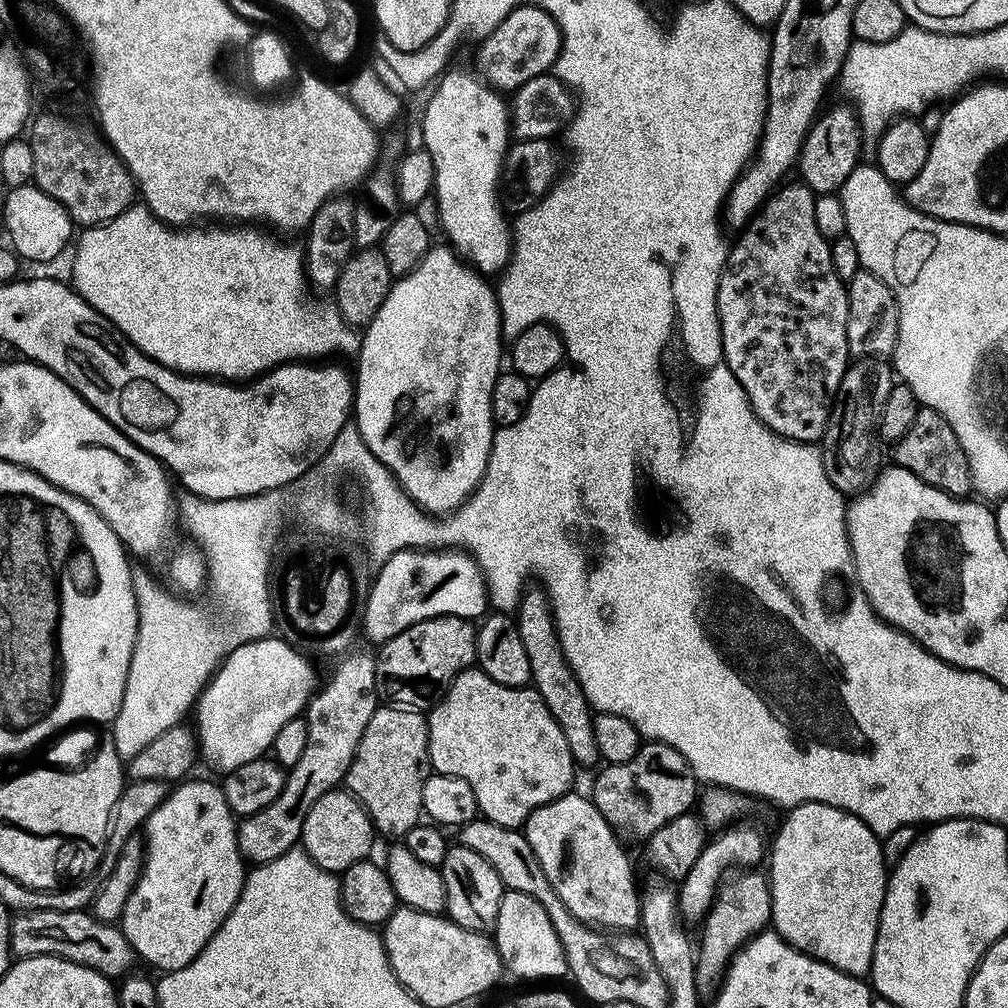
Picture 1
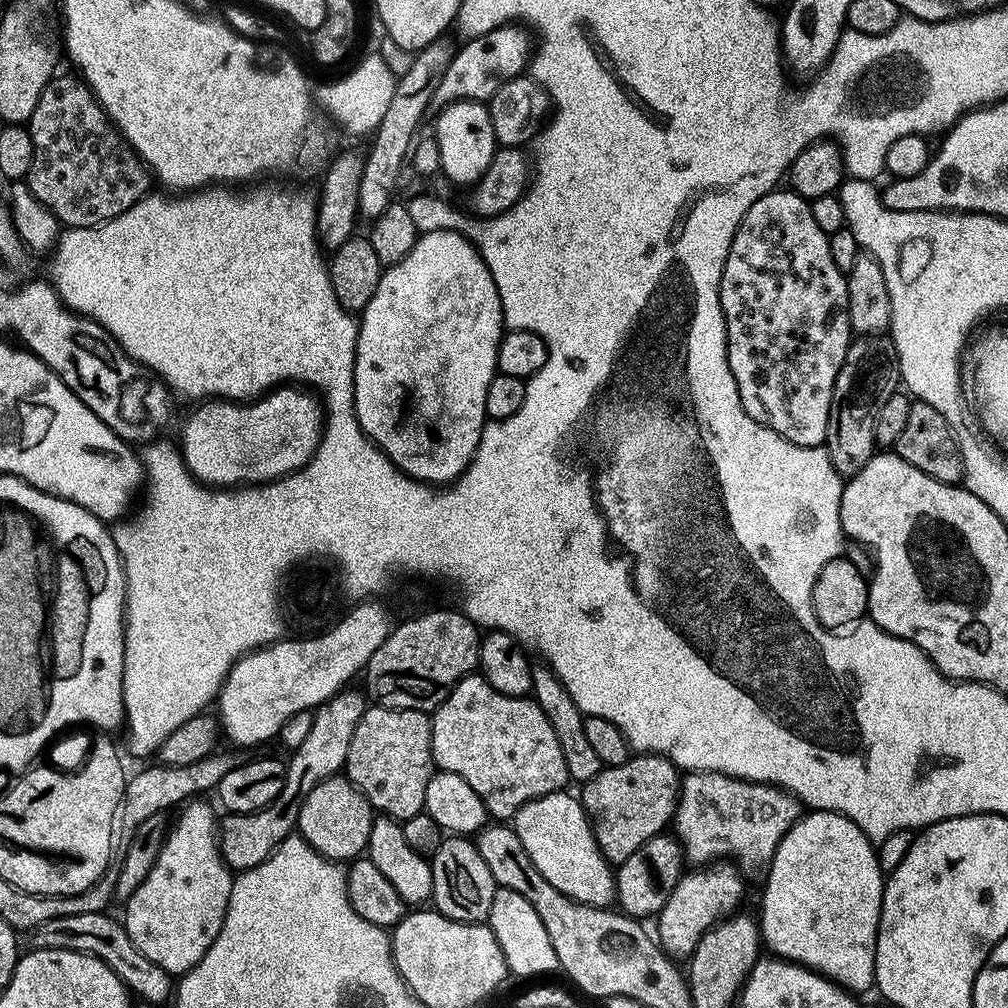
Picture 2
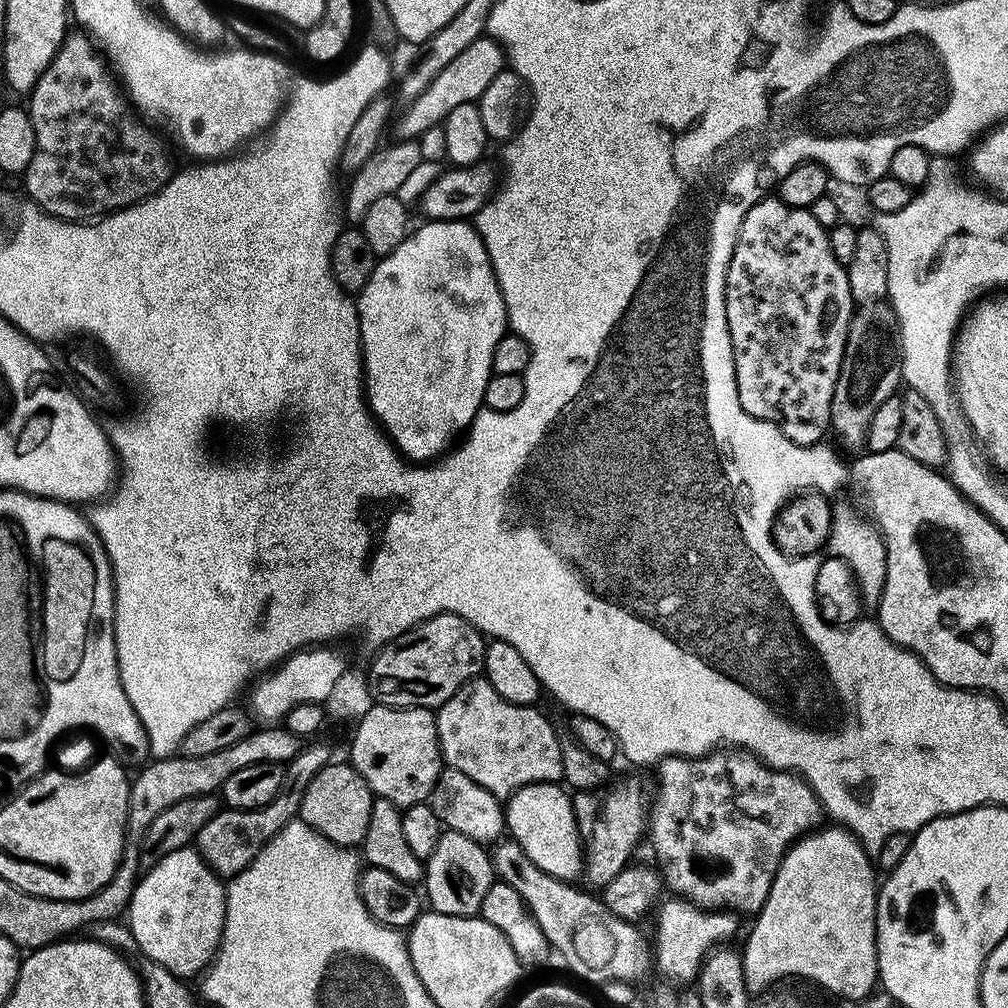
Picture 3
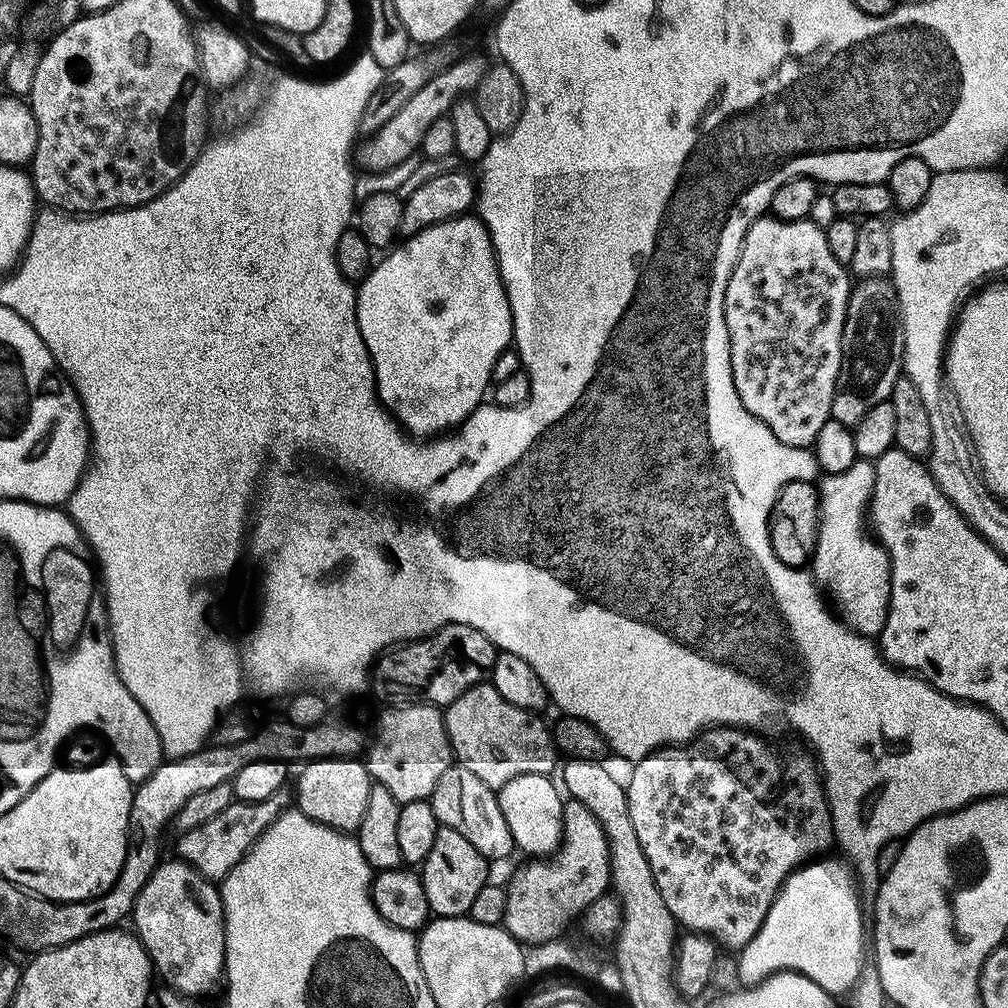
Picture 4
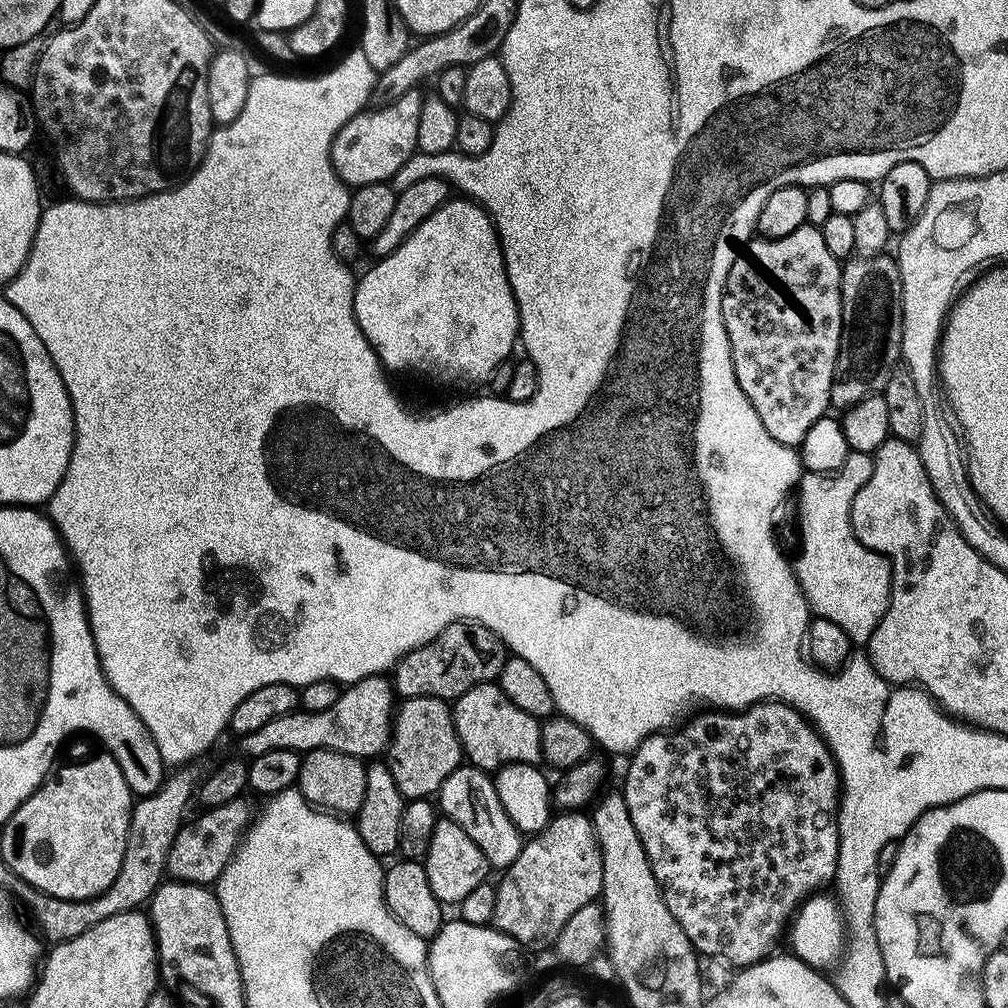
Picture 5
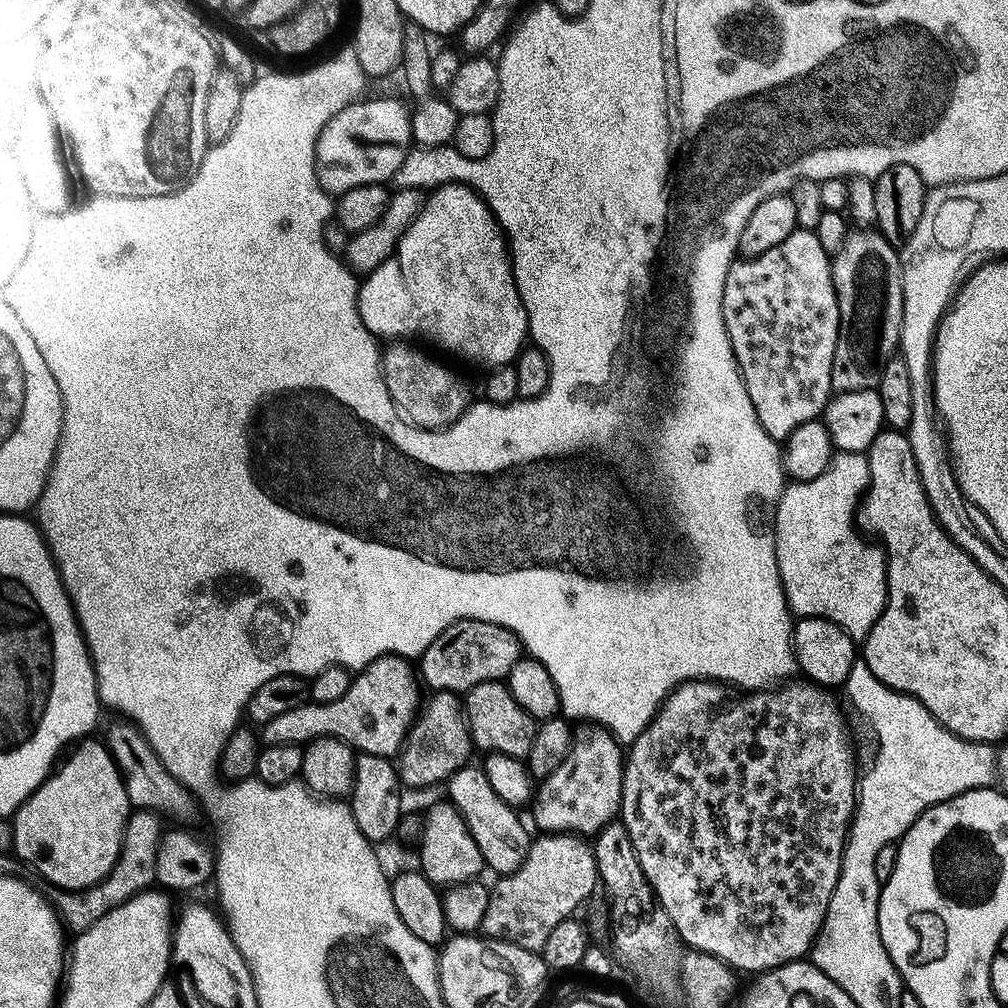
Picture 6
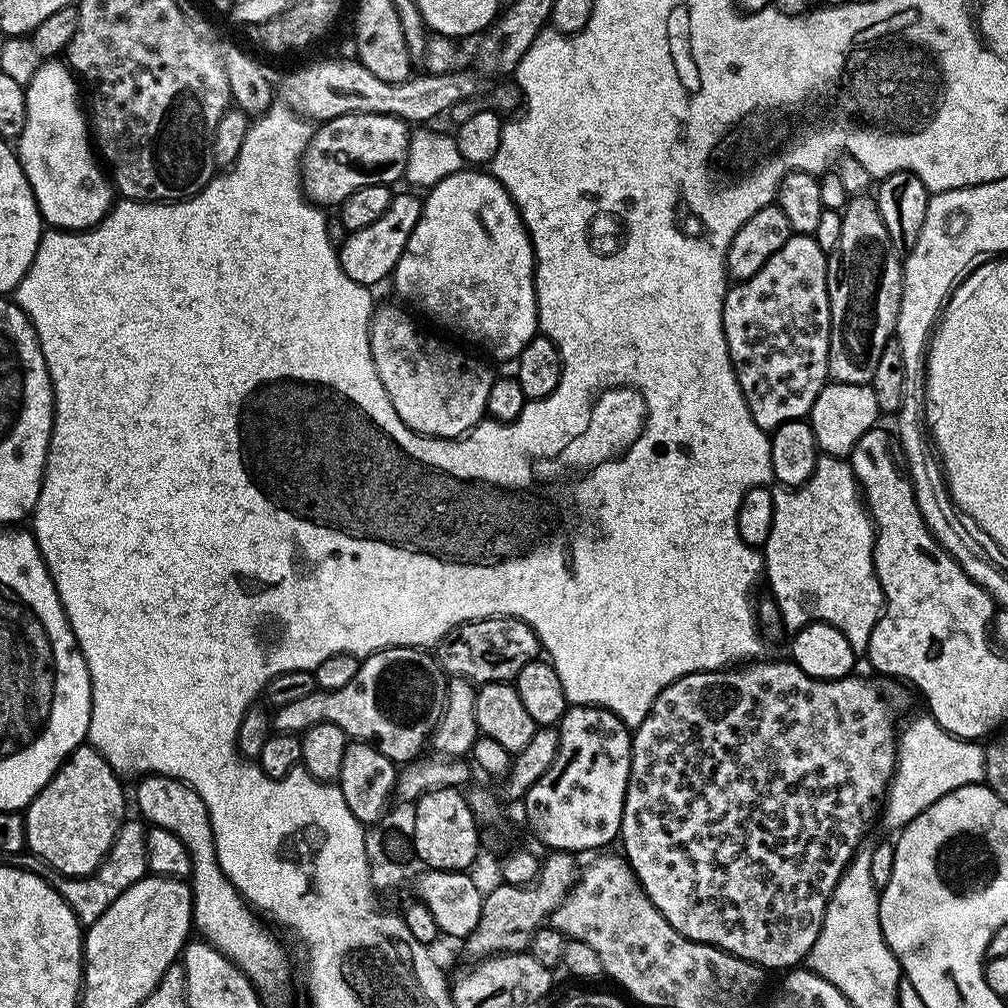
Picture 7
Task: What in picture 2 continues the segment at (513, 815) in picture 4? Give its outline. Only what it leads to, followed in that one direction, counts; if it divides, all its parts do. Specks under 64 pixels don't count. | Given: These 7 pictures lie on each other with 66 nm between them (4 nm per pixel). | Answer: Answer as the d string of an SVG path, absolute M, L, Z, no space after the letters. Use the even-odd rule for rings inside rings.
M561 790L526 802L526 806L522 806L515 814L514 827L516 839L526 850L526 854L530 854L530 862L534 862L540 879L554 886L554 890L558 890L562 895L569 896L571 900L576 900L580 904L589 904L592 908L601 910L607 909L607 904L615 901L616 877L613 865L600 849L600 843L596 841L594 825L584 813L584 805L575 795L571 796L568 790Z

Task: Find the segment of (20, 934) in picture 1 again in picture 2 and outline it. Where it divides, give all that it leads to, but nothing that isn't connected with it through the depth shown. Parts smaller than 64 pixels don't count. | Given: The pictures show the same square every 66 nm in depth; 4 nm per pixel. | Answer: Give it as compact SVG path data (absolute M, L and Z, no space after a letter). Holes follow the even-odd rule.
M107 911L90 914L70 914L66 918L50 918L50 922L42 922L42 926L31 929L30 942L32 948L53 948L54 950L78 950L106 962L114 974L118 974L121 982L128 987L133 997L141 996L150 1004L164 1004L173 999L173 973L162 970L158 962L150 962L124 929L123 923Z

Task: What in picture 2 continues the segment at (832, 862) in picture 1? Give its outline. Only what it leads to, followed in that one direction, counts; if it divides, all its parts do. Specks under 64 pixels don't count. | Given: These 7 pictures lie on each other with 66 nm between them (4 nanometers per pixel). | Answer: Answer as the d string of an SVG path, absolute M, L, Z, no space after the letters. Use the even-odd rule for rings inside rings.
M809 811L785 834L767 869L764 905L758 925L763 943L773 957L811 968L853 994L876 982L876 935L884 897L885 873L880 871L876 848L849 816L837 812Z

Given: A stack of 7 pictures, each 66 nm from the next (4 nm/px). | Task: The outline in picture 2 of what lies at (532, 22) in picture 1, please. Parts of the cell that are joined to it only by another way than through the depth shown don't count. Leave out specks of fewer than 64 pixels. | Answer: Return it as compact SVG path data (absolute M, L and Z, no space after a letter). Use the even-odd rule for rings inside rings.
M509 22L481 36L465 39L464 45L453 51L452 61L446 74L442 74L442 78L436 84L432 104L438 106L437 109L443 110L457 100L477 102L491 100L499 88L515 76L521 75L529 67L530 53L534 44L533 41L532 44L528 41L527 35L529 36L529 33L519 23Z

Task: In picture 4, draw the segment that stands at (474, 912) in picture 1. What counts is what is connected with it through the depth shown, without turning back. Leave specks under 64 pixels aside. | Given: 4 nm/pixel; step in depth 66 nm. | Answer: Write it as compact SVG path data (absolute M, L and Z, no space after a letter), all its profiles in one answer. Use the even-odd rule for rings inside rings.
M441 826L438 834L434 834L434 846L422 865L422 879L431 915L436 918L468 916L478 890L489 883L488 868L489 861L478 850L474 850L474 845L467 838L462 838L458 830Z

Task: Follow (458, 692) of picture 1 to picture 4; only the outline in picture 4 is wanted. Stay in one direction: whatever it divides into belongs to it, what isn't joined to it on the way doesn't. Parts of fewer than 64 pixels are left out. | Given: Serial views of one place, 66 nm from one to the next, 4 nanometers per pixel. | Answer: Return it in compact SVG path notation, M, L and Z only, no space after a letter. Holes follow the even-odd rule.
M491 682L475 684L466 694L454 698L452 704L443 709L444 725L448 731L448 741L452 747L455 763L462 765L466 770L471 770L476 777L482 778L486 786L498 790L510 778L518 774L542 774L543 776L555 773L558 768L558 753L556 744L552 741L549 725L544 725L544 716L535 712L527 712L511 702L506 702L498 690L494 690Z

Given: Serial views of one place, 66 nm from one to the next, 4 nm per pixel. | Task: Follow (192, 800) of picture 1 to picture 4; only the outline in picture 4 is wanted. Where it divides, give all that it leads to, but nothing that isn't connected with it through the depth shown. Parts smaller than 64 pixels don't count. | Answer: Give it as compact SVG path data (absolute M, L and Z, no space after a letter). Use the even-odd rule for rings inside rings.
M172 858L172 861L161 862L156 865L154 874L146 882L146 886L142 890L142 894L138 894L136 906L132 910L131 919L136 920L136 928L134 927L135 935L138 937L144 949L148 952L148 958L152 961L152 967L155 975L164 979L163 983L167 987L172 988L175 992L179 992L189 998L204 998L207 992L212 992L216 987L221 987L224 975L224 903L220 897L219 887L213 881L207 880L202 874L198 874L190 865L184 863L179 858Z

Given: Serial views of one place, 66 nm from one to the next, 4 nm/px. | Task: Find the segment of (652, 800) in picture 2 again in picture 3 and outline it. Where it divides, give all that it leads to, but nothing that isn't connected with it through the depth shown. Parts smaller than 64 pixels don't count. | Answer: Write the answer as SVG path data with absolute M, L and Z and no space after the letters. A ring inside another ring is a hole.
M615 779L602 794L602 802L597 791L577 791L572 796L572 809L576 815L576 829L580 831L583 844L582 868L588 872L588 880L592 884L605 886L619 874L633 859L632 847L639 842L646 828L645 813L636 812L636 808L628 800L636 800L640 796L640 788L636 784L628 784L624 788L622 781Z

